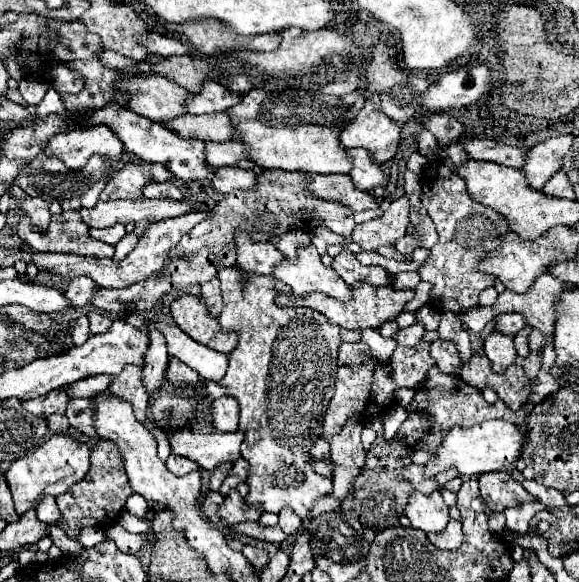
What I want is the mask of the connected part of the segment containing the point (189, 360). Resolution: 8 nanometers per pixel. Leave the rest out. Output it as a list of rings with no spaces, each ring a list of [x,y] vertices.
[[[157,323],[157,329],[167,339],[169,355],[181,359],[187,367],[197,371],[203,381],[219,381],[223,377],[223,373],[227,371],[227,363],[229,363],[227,355],[193,341],[177,325]]]

